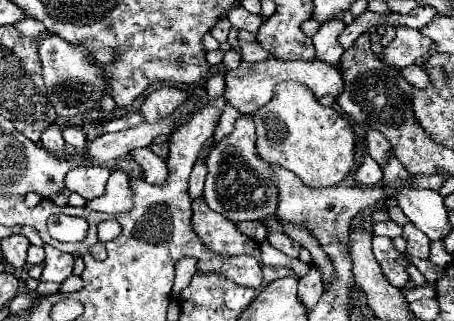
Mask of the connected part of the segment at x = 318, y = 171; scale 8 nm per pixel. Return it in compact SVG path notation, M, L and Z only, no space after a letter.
M299 81L277 85L273 99L253 113L257 125L257 155L293 171L307 187L337 185L353 171L353 131L333 107L325 107Z

